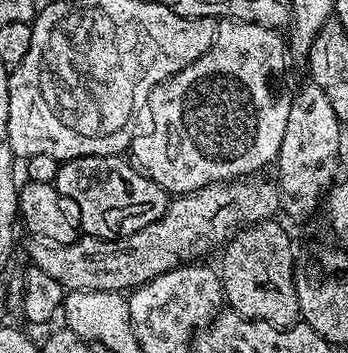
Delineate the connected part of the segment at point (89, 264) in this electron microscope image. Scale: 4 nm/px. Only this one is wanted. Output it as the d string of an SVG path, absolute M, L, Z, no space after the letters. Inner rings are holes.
M237 178L231 182L225 182L222 184L211 184L206 186L202 190L197 192L185 192L183 194L177 195L175 198L169 199L168 209L162 214L162 218L158 218L158 222L150 222L150 226L142 226L142 230L134 230L134 234L129 236L119 236L117 240L103 240L101 236L77 236L74 242L69 244L50 244L47 242L32 242L28 248L28 252L32 255L31 263L38 270L46 270L46 274L50 274L50 278L54 278L54 282L58 282L65 288L68 292L118 292L121 294L127 293L133 288L141 288L148 280L153 280L158 274L163 272L168 272L172 268L181 267L182 262L192 262L200 256L203 252L208 252L211 248L219 249L221 246L228 243L241 228L249 224L257 224L260 220L267 220L269 218L275 217L277 215L280 206L280 193L278 191L277 185L272 184L268 180L256 180L260 178Z

